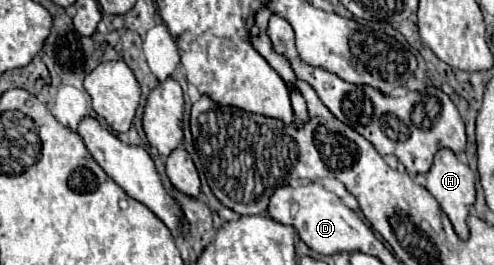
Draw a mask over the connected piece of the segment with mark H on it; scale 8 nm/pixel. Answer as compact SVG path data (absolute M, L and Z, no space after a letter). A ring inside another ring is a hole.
M439 148L433 160L433 166L429 170L429 180L427 180L427 190L433 194L433 198L439 202L441 210L449 216L455 232L459 234L461 240L469 238L469 228L467 228L467 214L471 210L471 206L475 204L475 174L471 172L471 168L467 164L463 164L453 150L449 148Z

